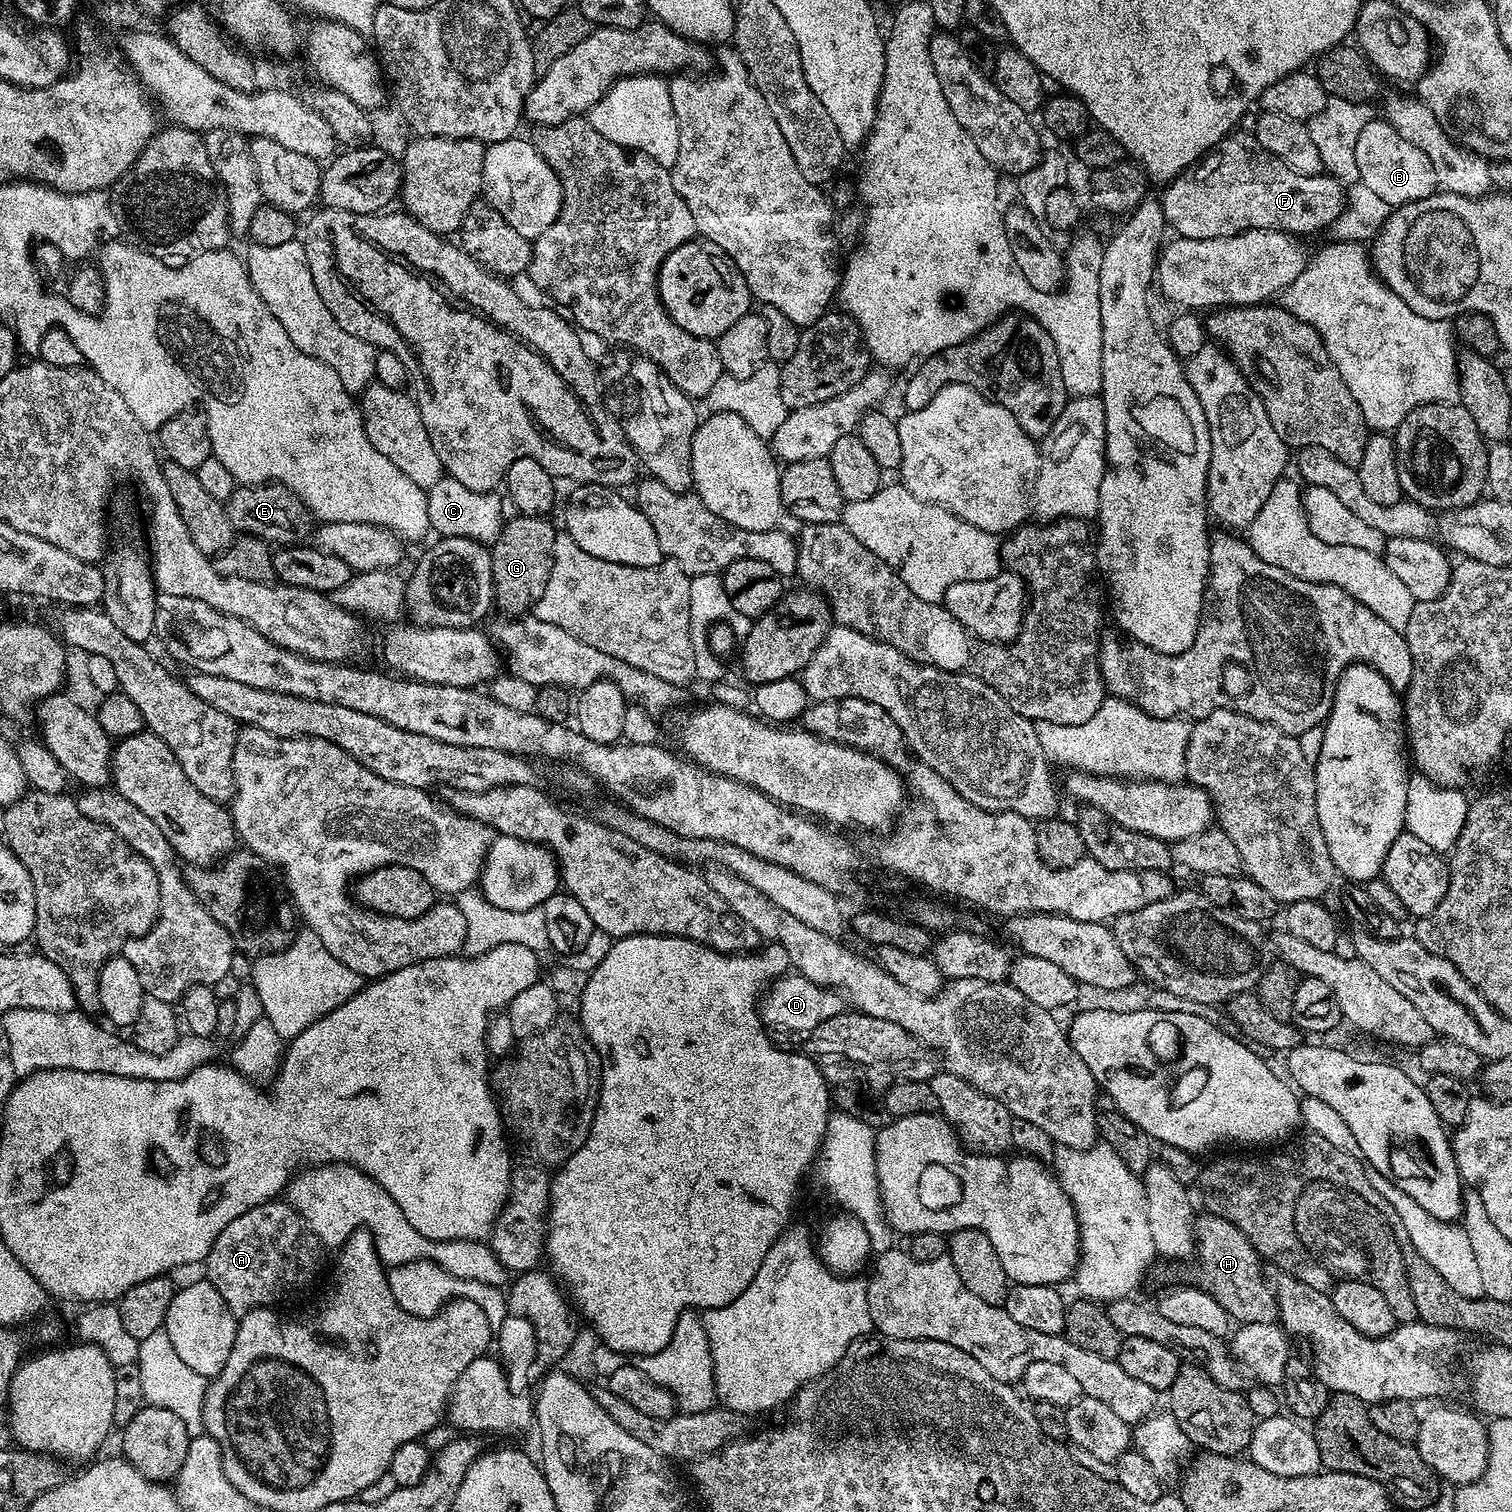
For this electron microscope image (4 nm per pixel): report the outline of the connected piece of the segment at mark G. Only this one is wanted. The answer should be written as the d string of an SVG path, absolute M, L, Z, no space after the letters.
M513 515L505 523L500 532L499 540L491 545L492 553L492 599L497 609L504 611L508 618L520 618L535 609L538 598L542 598L546 590L546 582L550 582L550 574L554 566L554 542L558 535L558 528L551 524L551 519L542 516Z

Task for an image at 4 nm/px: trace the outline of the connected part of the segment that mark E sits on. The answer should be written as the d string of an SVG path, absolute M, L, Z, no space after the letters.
M283 482L241 483L234 490L234 494L230 494L230 498L223 501L223 506L226 518L230 518L237 533L256 536L270 546L300 546L307 541L304 539L314 532L313 513L309 512L307 504L300 501L298 494L294 494Z

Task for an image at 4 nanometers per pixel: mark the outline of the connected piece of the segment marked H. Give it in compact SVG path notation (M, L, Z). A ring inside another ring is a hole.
M1211 1214L1203 1215L1197 1215L1194 1220L1194 1256L1195 1259L1200 1259L1200 1268L1204 1271L1203 1287L1237 1325L1254 1322L1277 1323L1276 1296L1268 1282L1262 1257L1250 1242L1250 1238L1246 1238L1246 1234L1242 1234L1242 1230L1234 1226L1234 1222L1226 1222L1226 1218L1218 1218Z

